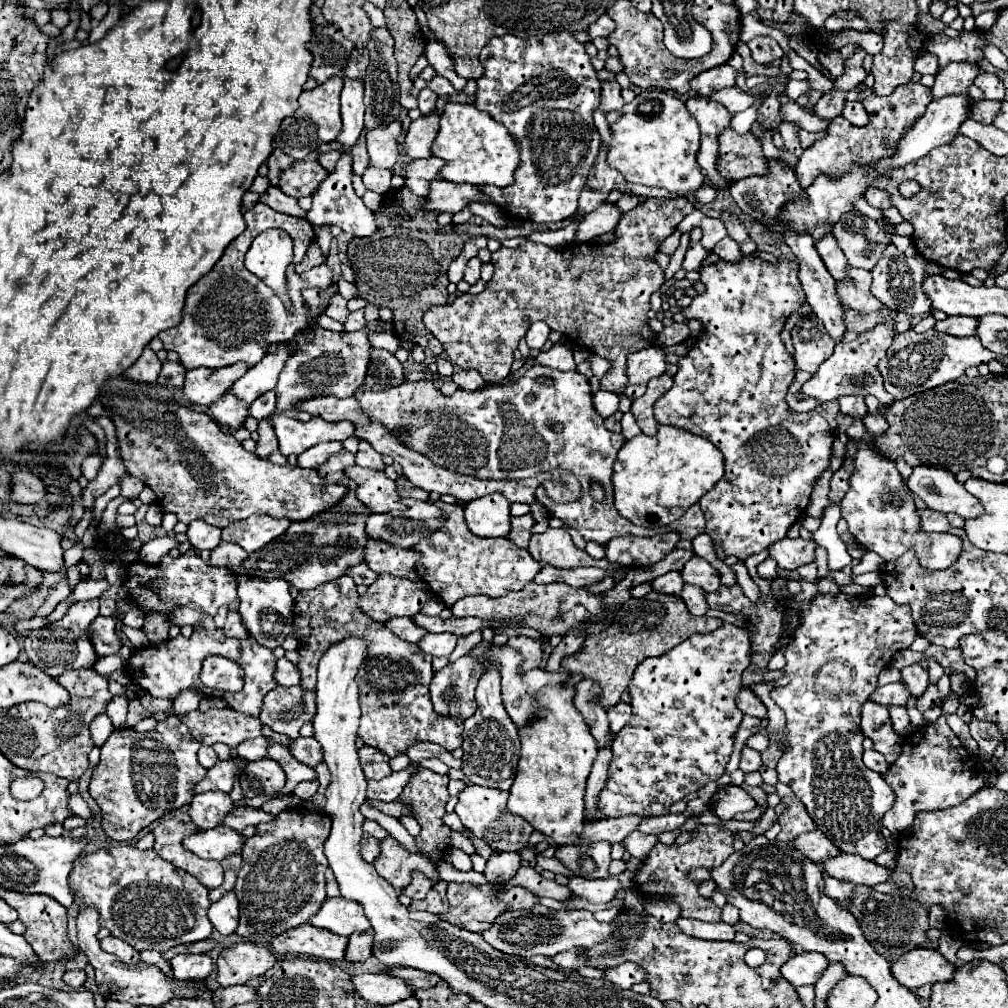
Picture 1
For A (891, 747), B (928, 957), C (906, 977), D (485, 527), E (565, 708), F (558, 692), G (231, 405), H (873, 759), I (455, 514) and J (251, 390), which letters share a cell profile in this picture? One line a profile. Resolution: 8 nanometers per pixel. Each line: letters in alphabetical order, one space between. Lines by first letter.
A
B C
D
E F
G
H
I
J

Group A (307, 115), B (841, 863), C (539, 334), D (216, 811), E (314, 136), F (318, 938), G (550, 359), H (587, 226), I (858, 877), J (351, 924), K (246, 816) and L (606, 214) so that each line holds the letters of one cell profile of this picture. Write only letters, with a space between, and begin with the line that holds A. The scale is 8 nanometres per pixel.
A E
B I
C
D
F
G
H L
J
K

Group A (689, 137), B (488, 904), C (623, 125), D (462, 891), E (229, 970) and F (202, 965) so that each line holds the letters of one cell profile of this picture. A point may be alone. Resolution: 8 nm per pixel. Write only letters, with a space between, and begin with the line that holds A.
A C
B D
E
F

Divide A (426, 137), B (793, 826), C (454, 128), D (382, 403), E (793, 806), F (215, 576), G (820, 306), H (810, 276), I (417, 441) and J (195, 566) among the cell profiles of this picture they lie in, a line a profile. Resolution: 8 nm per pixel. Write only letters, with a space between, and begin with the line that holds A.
A
B E
C
D I
F J
G H

